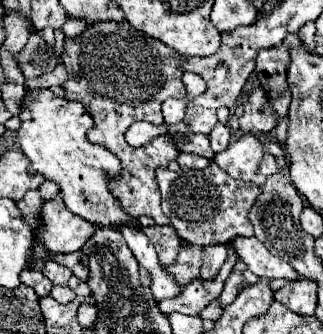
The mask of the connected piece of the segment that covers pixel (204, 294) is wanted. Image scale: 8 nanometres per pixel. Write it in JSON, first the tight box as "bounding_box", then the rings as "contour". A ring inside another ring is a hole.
{"bounding_box":[158,244,238,316],"contour":[[[228,244],[226,248],[228,248],[228,258],[224,262],[224,268],[220,268],[214,278],[210,278],[210,280],[194,278],[192,282],[184,284],[184,290],[178,296],[158,302],[158,308],[164,314],[180,312],[180,314],[188,314],[188,316],[198,316],[212,300],[216,300],[220,296],[224,280],[230,276],[234,264],[238,262],[238,254],[236,254],[234,246]]]}

